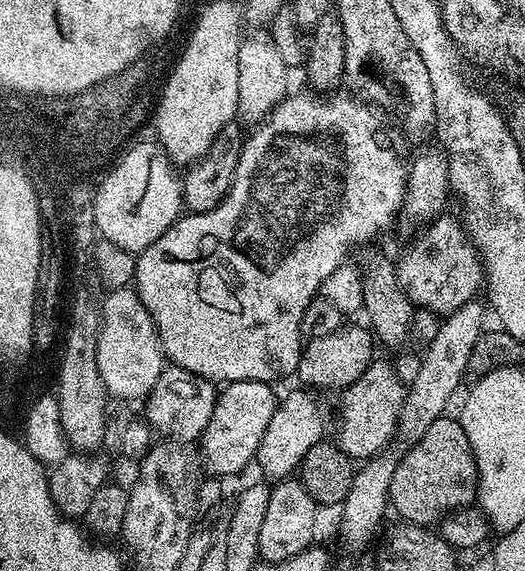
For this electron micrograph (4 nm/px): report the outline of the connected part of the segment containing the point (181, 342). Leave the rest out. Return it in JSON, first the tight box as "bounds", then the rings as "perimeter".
{"bounds":[133,92,408,384],"perimeter":[[[334,92],[329,97],[315,96],[313,93],[302,96],[291,93],[283,98],[270,113],[270,117],[255,129],[258,131],[250,139],[247,137],[243,141],[241,149],[246,152],[244,164],[235,168],[234,182],[222,202],[210,211],[190,212],[179,217],[178,221],[172,224],[172,228],[168,228],[168,232],[160,236],[160,240],[156,240],[148,249],[137,255],[133,285],[144,308],[148,308],[152,316],[154,327],[158,329],[163,355],[173,365],[215,384],[240,380],[274,384],[277,383],[282,370],[297,371],[298,360],[302,358],[304,349],[300,316],[304,316],[304,308],[308,308],[308,304],[314,298],[312,287],[318,286],[318,278],[334,270],[334,262],[342,258],[342,250],[345,246],[350,246],[353,238],[366,238],[367,232],[373,232],[376,228],[389,231],[391,226],[395,225],[406,196],[408,168],[404,164],[392,161],[391,154],[379,147],[380,119],[378,120],[378,114],[373,110],[375,107],[361,97],[342,93]]]}

